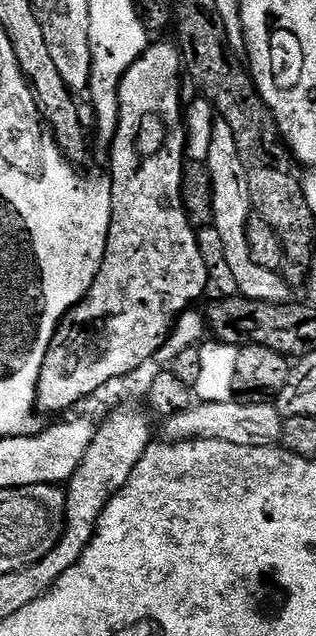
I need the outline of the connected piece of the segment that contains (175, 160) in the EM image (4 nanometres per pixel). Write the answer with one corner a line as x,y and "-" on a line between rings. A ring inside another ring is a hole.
154,40
150,48
145,50
145,54
135,61
125,72
121,80
119,89
119,119
117,120
117,130
111,142
113,150
109,153
109,169
111,174
111,227
109,228
109,238
105,248
105,258
99,267
99,271
91,278
89,292
85,294
83,300
77,306
69,310
68,315
59,323
55,335
49,341
47,359
43,359
43,367
39,375
37,384
37,403
43,410
49,413
61,413
64,409
69,409
72,405
80,403
84,397
89,397
92,393
100,391
104,385
109,385
112,381
117,381
120,377
125,377
128,373
136,371
140,365
150,364
154,360
156,352
164,345
164,341
173,332
177,318
184,311
188,310
205,293
205,288
210,288
209,272
207,263
203,263
203,255
199,251
197,242
198,230
189,222
189,216
185,213
183,199
181,198
181,184
183,183
183,171
187,164
186,158
186,114
183,112
183,100
181,101
181,77
183,81
183,62
181,50
172,40

